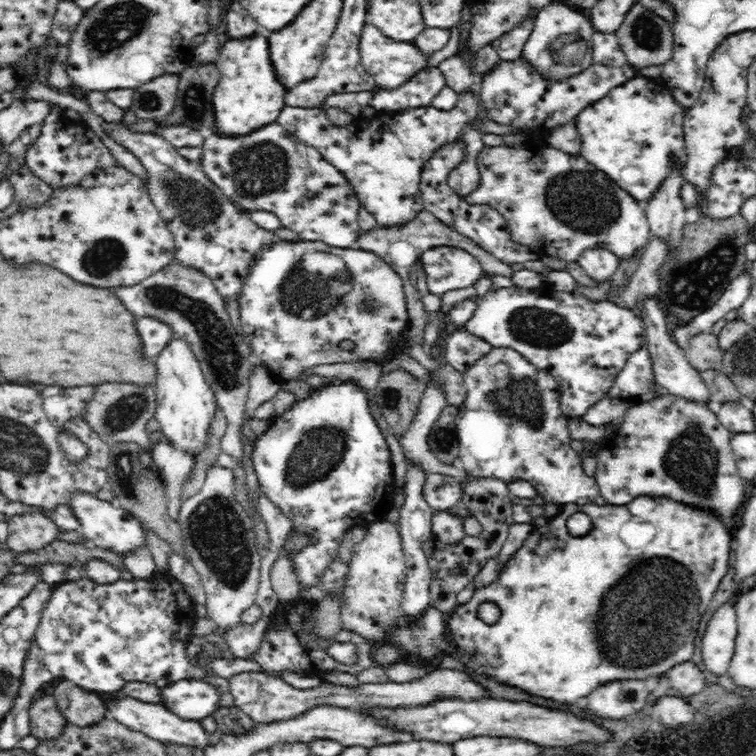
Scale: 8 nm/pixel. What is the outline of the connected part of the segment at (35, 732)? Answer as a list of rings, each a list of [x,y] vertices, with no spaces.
[[[46,695],[29,708],[31,735],[37,740],[56,740],[64,732],[66,717],[60,712],[56,698]]]

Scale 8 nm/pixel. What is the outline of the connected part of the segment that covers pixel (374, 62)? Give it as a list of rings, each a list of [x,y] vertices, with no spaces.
[[[365,23],[362,30],[359,53],[361,65],[375,81],[375,86],[380,89],[396,90],[406,84],[414,75],[428,67],[429,54],[422,53],[416,43],[408,41],[394,41],[384,36],[372,23]]]

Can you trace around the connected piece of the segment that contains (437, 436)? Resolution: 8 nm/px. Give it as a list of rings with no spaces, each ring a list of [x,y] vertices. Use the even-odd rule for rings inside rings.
[[[447,404],[427,438],[434,457],[446,466],[456,465],[459,459],[459,437],[455,423],[458,414],[459,407]]]

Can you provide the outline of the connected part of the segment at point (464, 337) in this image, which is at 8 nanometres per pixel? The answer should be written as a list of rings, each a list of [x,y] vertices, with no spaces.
[[[455,330],[446,340],[444,354],[448,365],[465,373],[492,349],[486,340],[470,336],[465,330]]]

